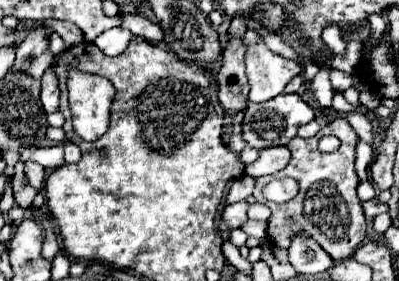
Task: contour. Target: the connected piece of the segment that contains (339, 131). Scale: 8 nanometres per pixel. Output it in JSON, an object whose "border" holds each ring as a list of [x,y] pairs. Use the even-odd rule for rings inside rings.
{"border":[[[334,119],[332,123],[328,123],[326,127],[322,127],[310,139],[294,137],[288,143],[292,159],[276,175],[276,179],[278,177],[292,177],[300,185],[298,195],[294,199],[290,199],[288,203],[276,205],[276,203],[264,201],[262,189],[264,189],[264,185],[268,181],[272,181],[272,177],[258,177],[256,189],[254,189],[254,197],[256,197],[258,203],[266,203],[272,209],[272,215],[268,219],[268,241],[274,247],[288,249],[292,231],[310,231],[312,237],[324,247],[324,251],[334,261],[344,261],[344,259],[352,257],[352,253],[356,251],[356,247],[362,243],[362,239],[366,235],[366,219],[364,219],[364,211],[362,211],[360,199],[356,195],[356,187],[360,183],[360,179],[356,175],[356,169],[354,169],[358,141],[360,141],[360,137],[356,135],[356,131],[344,119]],[[324,135],[338,137],[342,141],[340,149],[334,151],[334,153],[328,153],[328,155],[320,153],[318,151],[318,141]],[[286,219],[292,219],[294,223],[288,225]]]}

